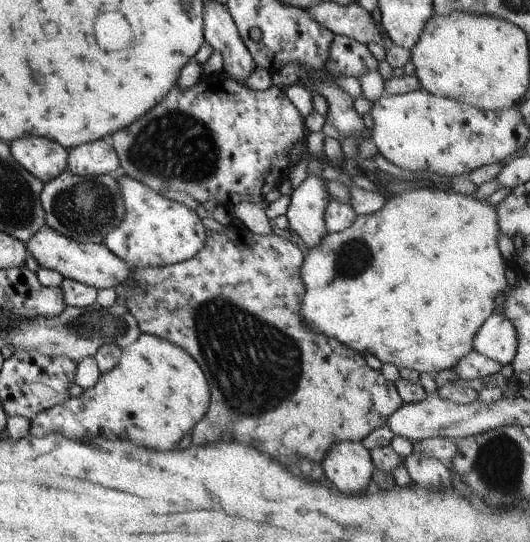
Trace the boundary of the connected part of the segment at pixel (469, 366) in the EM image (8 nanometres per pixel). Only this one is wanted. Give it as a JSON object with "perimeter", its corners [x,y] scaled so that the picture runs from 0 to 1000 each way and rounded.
{"perimeter":[[[891,646],[868,659],[851,681],[857,683],[864,703],[885,701],[902,707],[913,694],[936,690],[943,679],[945,672],[940,672],[940,668],[932,668],[919,657]]]}

